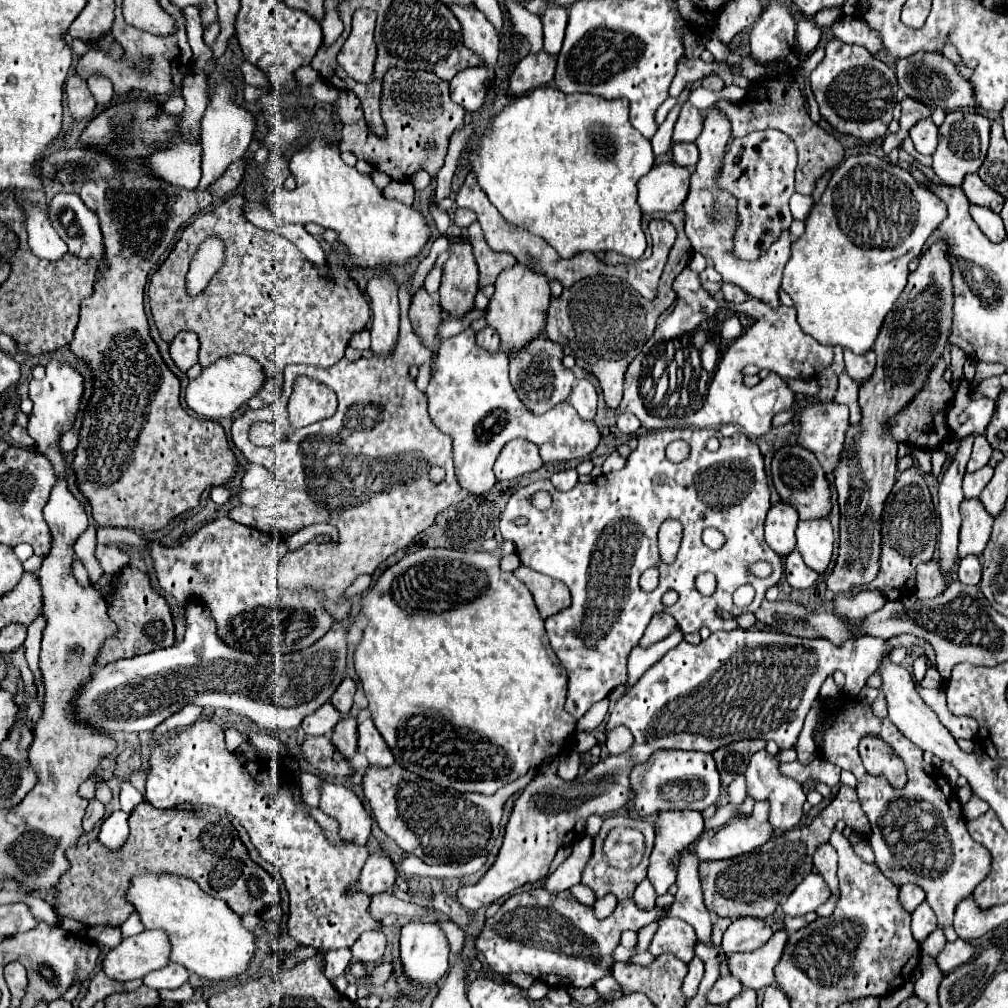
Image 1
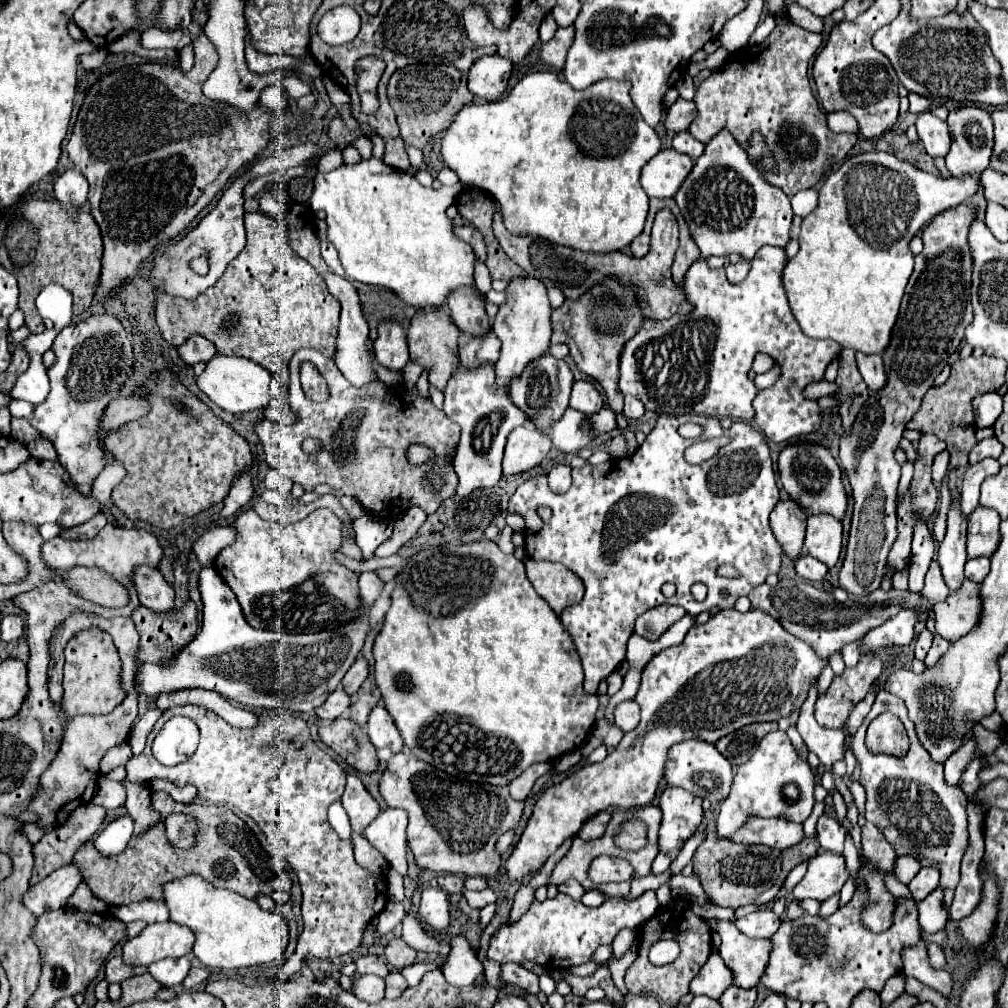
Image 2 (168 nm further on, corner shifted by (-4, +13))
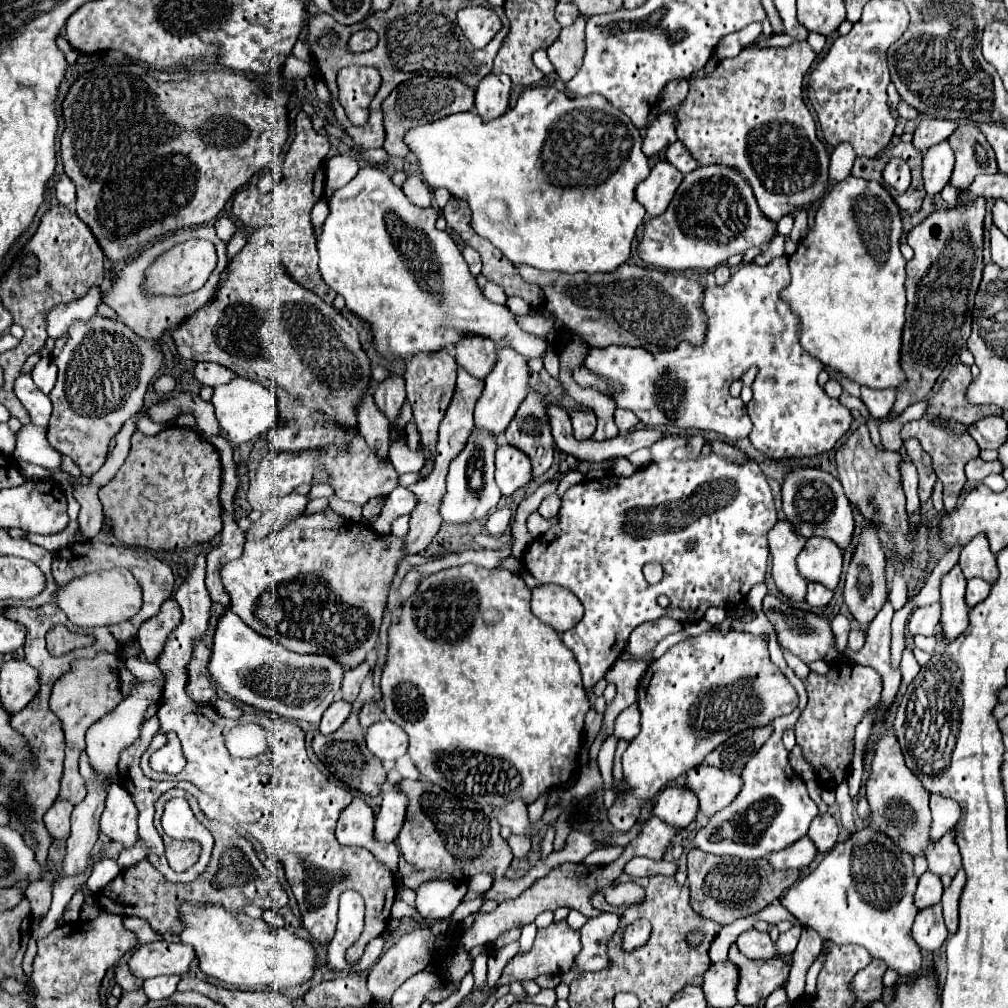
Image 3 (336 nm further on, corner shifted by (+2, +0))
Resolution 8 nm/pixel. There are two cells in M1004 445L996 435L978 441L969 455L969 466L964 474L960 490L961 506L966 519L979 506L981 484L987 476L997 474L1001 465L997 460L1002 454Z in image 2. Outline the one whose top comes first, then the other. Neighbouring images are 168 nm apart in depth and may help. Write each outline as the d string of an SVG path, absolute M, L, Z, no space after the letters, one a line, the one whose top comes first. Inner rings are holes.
M996 435L990 436L990 438L984 438L982 441L978 441L969 455L969 464L976 464L988 457L999 458L1002 454L1004 445L998 441Z
M988 457L976 464L969 464L960 490L961 506L966 519L979 506L981 484L987 476L997 474L1001 465L997 458Z

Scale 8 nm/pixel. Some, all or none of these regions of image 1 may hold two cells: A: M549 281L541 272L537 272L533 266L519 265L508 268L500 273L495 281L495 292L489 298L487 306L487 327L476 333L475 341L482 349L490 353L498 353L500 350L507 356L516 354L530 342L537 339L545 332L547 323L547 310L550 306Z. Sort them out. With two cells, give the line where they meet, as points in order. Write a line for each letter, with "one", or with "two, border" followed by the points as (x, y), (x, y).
A: two, border (488, 326), (497, 333), (501, 349)

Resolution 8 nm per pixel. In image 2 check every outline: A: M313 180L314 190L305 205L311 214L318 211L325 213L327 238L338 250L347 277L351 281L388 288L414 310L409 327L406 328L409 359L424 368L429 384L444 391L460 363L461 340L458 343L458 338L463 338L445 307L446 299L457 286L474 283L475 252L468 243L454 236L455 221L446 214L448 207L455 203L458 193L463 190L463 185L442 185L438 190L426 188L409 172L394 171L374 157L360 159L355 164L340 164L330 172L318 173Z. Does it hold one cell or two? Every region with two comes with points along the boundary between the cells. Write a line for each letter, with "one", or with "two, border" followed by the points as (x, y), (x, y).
A: two, border (444, 307), (436, 306), (414, 310)

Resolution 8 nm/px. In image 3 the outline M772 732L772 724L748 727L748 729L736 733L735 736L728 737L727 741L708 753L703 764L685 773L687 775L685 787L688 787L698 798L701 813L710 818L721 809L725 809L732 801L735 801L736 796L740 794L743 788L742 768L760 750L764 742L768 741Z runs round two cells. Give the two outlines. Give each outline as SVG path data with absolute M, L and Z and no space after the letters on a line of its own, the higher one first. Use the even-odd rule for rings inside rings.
M772 724L748 727L735 736L728 737L727 741L708 753L703 764L741 774L742 768L760 750L764 742L768 741L772 732Z
M706 764L698 765L685 774L687 775L685 787L696 795L701 813L709 818L735 801L743 788L741 774Z

